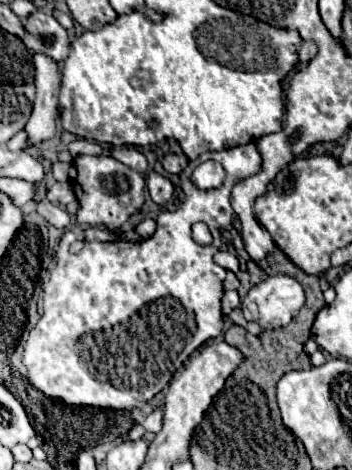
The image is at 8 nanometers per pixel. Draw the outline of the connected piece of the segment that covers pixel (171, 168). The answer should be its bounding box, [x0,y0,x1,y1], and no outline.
[163,154,189,174]

